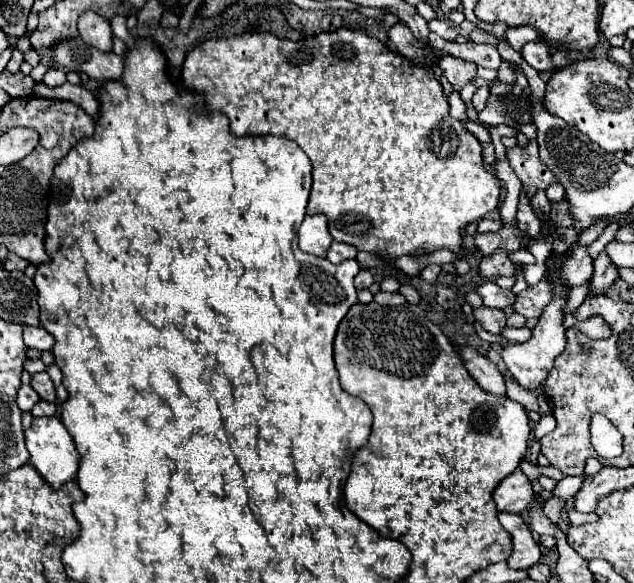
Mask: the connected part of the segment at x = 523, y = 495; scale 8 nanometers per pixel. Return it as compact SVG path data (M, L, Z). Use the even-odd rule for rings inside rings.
M516 469L506 479L502 479L502 483L494 489L492 497L494 497L498 511L520 513L532 501L534 493L532 493L530 479L520 469Z

